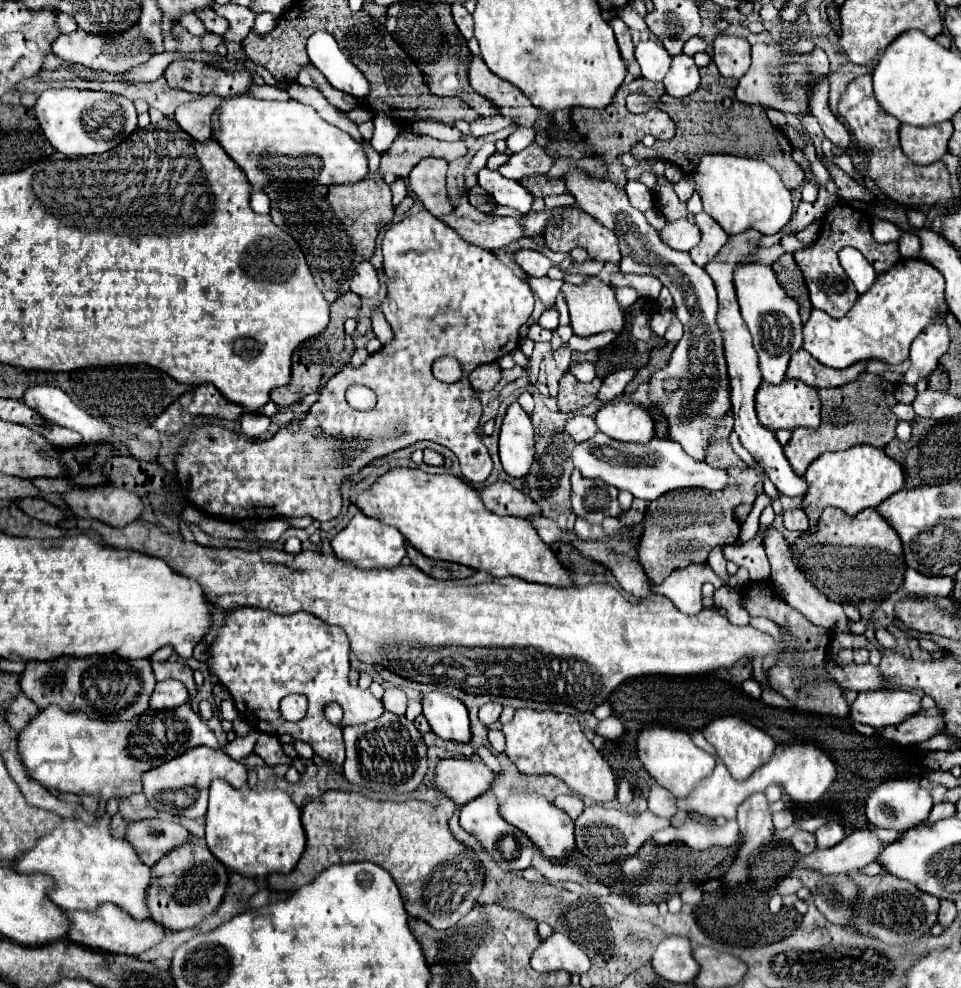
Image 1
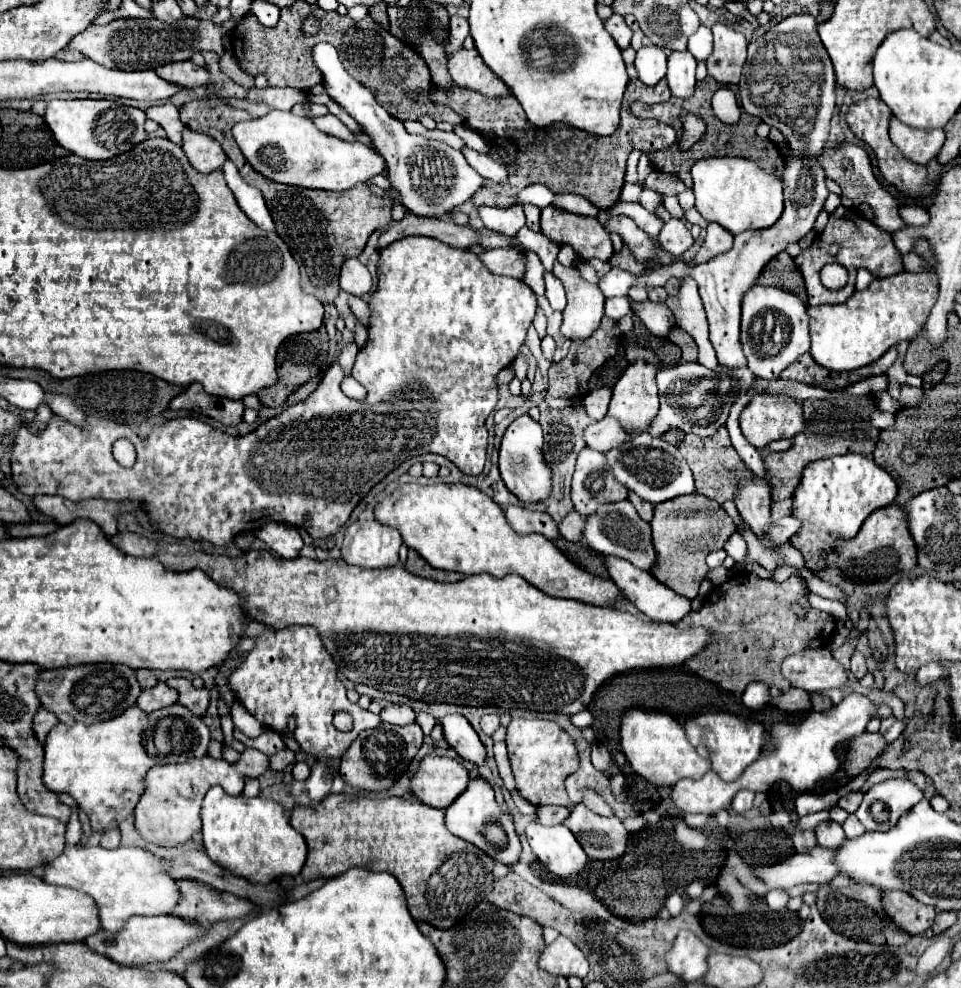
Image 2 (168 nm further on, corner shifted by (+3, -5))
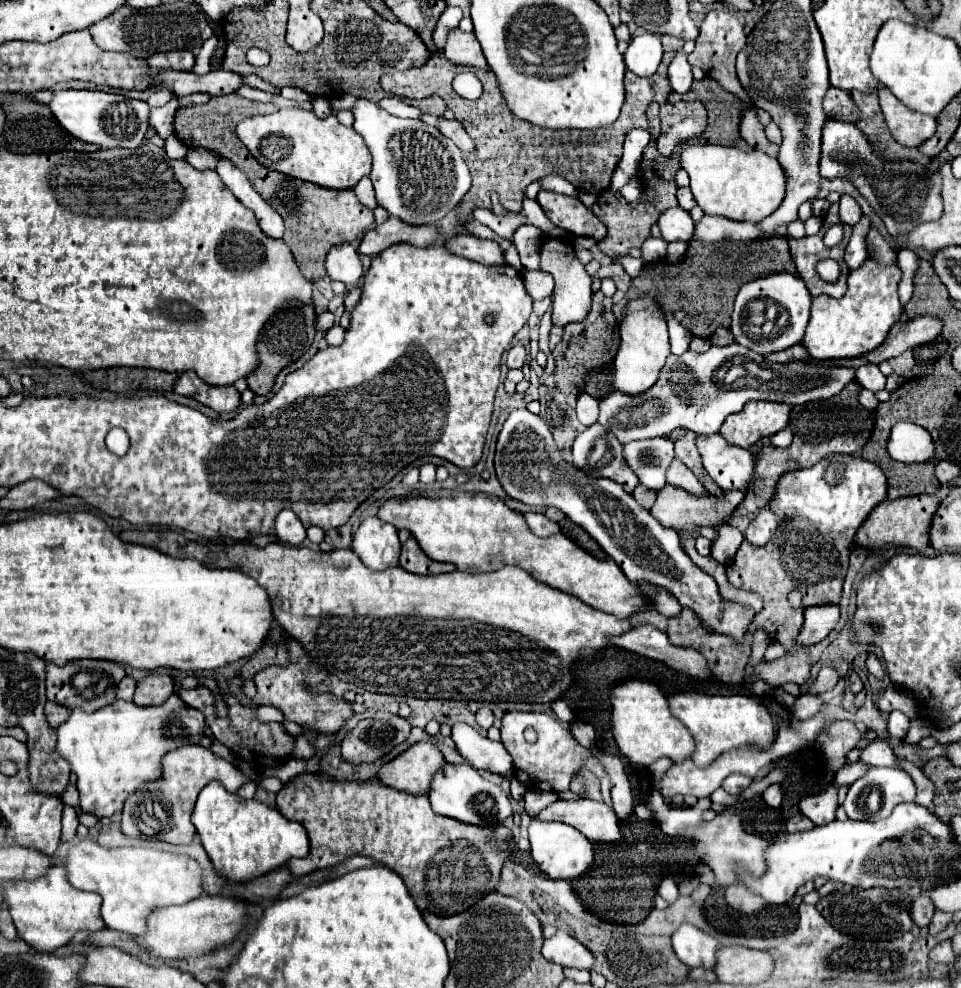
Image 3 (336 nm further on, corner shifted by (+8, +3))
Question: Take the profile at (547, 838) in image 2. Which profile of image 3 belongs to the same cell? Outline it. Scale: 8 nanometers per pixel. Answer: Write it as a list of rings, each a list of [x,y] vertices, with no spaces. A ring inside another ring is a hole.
[[[532,819],[530,827],[530,853],[532,859],[536,861],[536,865],[550,877],[550,879],[572,879],[582,875],[592,859],[594,859],[594,847],[592,843],[574,827],[564,825],[564,823],[556,823],[556,821],[538,821]]]

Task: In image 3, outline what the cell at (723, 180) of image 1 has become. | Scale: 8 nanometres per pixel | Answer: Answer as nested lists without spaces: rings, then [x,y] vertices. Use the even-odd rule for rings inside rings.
[[[692,145],[680,153],[680,163],[690,175],[690,189],[696,203],[708,215],[758,223],[772,215],[784,199],[784,171],[774,157],[762,151],[746,153],[738,147]]]

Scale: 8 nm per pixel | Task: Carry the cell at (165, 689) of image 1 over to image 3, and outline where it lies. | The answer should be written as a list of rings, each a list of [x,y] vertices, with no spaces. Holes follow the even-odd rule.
[[[148,675],[138,681],[134,703],[136,705],[160,705],[174,693],[174,679],[168,675]]]

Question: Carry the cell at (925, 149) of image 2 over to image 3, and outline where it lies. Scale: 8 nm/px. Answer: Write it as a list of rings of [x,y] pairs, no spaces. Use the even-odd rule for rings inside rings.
[[[878,87],[880,107],[886,117],[886,125],[892,137],[904,147],[920,147],[926,139],[936,133],[936,119],[928,115],[920,115],[904,107],[896,97],[886,89]]]

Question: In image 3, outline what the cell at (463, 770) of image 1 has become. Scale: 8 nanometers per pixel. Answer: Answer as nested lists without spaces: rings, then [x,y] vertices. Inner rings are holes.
[[[418,741],[396,759],[386,763],[380,769],[378,779],[384,785],[406,791],[410,795],[428,795],[432,777],[442,771],[444,765],[446,759],[436,745],[428,741]]]

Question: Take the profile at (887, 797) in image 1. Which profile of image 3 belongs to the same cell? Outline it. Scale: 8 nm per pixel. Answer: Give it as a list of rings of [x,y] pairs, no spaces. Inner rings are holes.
[[[870,767],[870,771],[862,779],[858,779],[854,785],[848,787],[846,801],[842,807],[846,809],[848,819],[874,821],[874,819],[888,817],[898,803],[914,801],[914,797],[916,797],[916,787],[906,771],[890,769],[890,767]]]

